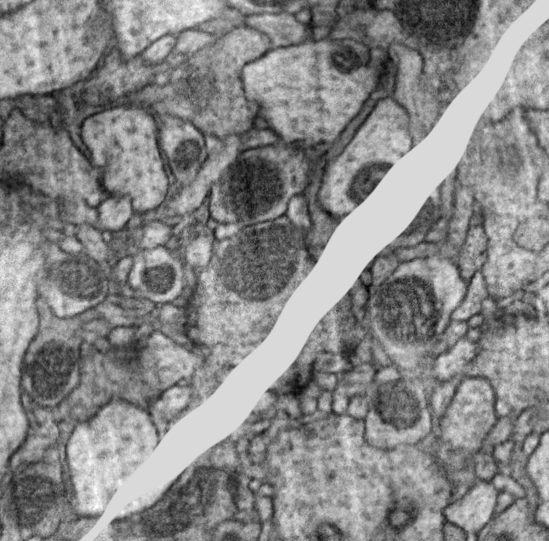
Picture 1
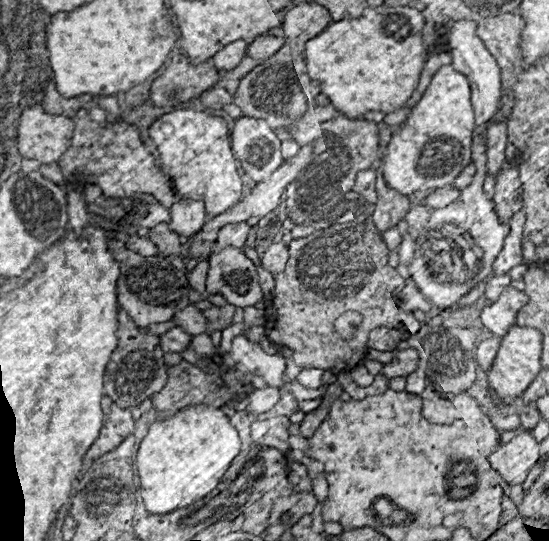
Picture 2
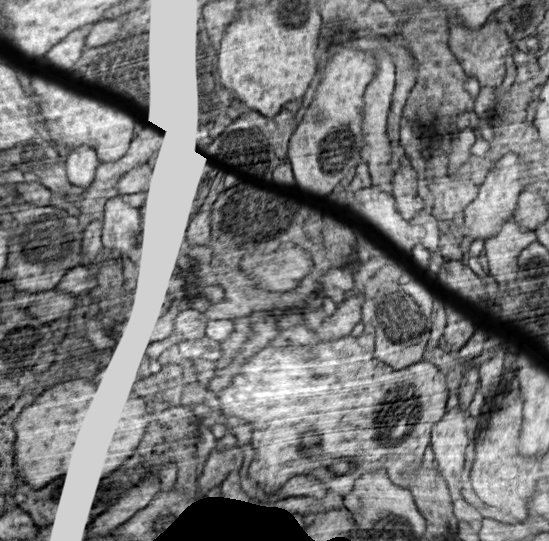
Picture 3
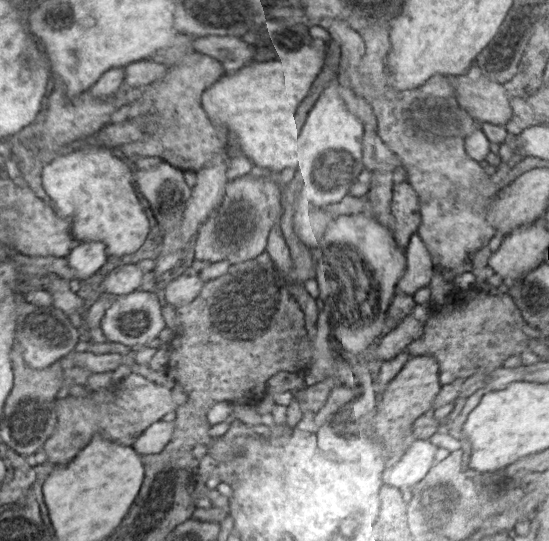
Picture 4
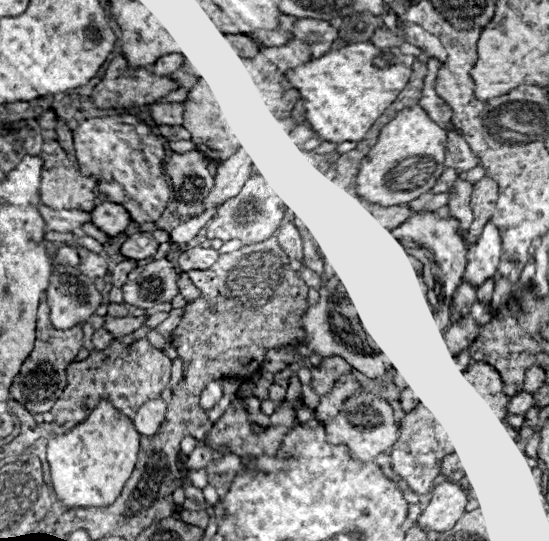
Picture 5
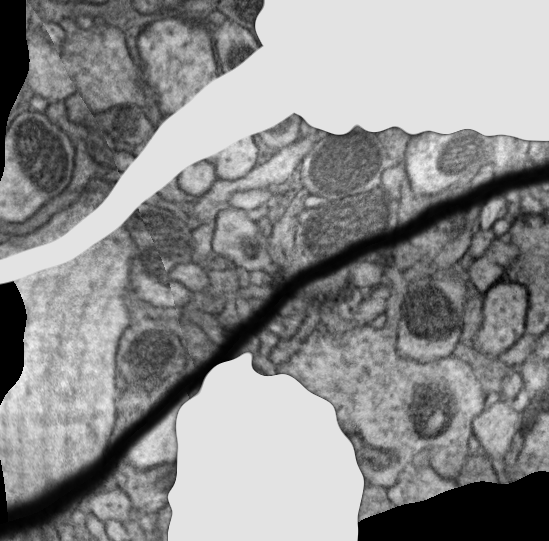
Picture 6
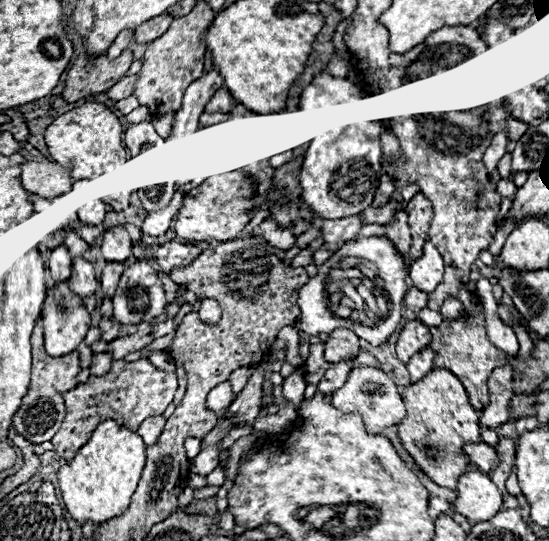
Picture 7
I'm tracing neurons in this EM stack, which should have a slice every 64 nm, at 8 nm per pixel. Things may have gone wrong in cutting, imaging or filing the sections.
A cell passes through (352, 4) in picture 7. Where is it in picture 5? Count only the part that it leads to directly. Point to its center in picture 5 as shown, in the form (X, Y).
(440, 114)

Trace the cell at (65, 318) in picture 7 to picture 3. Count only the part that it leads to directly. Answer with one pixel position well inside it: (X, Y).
(43, 248)

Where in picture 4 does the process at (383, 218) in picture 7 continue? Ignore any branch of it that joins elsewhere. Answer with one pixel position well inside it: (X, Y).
(349, 205)

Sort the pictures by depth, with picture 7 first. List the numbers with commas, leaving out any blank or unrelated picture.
7, 5, 4, 1, 2, 6, 3

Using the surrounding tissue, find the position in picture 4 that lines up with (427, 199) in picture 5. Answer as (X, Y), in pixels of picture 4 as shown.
(350, 203)

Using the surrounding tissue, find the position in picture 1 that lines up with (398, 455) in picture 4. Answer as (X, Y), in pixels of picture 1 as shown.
(461, 493)

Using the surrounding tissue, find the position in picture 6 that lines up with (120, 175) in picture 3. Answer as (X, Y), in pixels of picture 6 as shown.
(237, 192)

